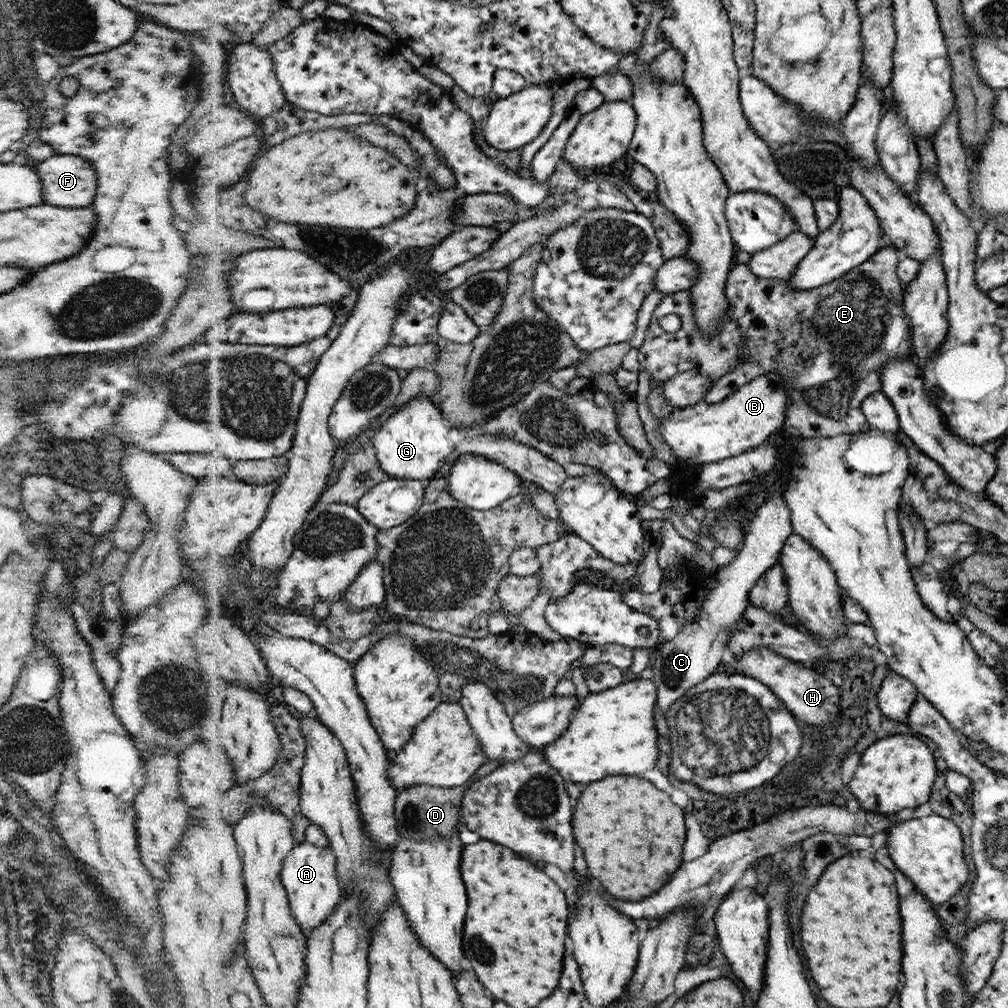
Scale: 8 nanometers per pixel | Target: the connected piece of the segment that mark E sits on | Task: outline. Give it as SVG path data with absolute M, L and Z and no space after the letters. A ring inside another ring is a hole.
M880 247L872 258L852 271L810 290L794 290L787 280L763 279L753 273L749 263L738 263L729 273L725 290L729 303L734 306L734 318L744 336L737 356L739 362L731 375L723 375L713 384L703 402L717 404L752 380L773 373L790 377L785 378L785 392L790 394L787 394L789 408L786 409L782 430L792 438L830 438L847 433L868 433L871 427L864 414L864 401L883 388L883 369L891 361L902 360L912 346L910 324L904 320L905 288L897 275L900 259L901 253L894 247Z

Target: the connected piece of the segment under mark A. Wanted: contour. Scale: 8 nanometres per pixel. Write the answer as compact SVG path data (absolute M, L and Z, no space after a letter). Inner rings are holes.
M310 842L298 844L286 860L283 880L289 889L294 916L307 934L320 928L330 916L334 916L345 896L338 874L338 858L331 847L321 848Z

